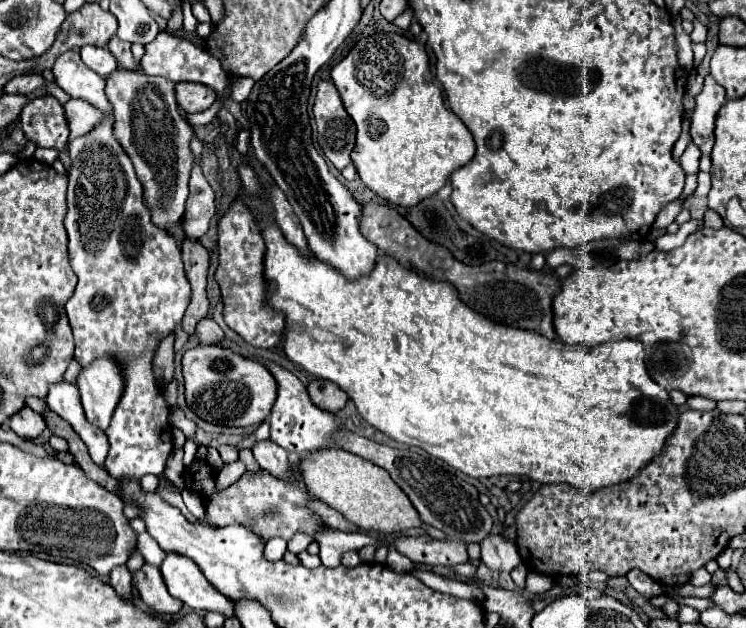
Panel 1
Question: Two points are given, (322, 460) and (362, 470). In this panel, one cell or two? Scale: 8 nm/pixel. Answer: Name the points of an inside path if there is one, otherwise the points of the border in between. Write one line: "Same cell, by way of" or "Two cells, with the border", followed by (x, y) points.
Same cell, by way of (340, 469)

